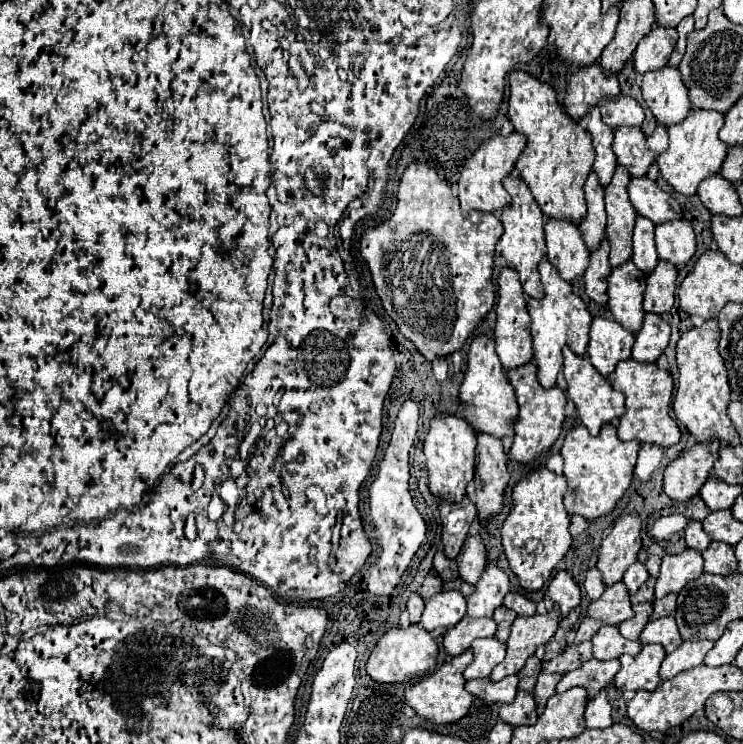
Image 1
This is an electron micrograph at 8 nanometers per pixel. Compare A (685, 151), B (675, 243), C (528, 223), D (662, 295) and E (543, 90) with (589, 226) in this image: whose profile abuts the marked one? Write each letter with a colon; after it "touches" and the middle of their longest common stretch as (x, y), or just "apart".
A: apart
B: apart
C: apart
D: apart
E: touches (584, 196)

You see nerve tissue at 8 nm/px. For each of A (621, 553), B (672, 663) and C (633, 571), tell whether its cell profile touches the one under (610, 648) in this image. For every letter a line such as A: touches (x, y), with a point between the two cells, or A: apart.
A: apart
B: apart
C: apart

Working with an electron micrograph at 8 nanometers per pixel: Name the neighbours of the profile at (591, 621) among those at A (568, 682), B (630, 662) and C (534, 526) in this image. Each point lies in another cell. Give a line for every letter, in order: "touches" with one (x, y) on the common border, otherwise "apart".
A: apart
B: apart
C: apart

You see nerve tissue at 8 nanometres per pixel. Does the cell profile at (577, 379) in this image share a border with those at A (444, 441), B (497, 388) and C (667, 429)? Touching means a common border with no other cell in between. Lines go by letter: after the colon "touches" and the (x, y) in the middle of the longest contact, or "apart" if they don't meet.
A: apart
B: apart
C: touches (622, 393)

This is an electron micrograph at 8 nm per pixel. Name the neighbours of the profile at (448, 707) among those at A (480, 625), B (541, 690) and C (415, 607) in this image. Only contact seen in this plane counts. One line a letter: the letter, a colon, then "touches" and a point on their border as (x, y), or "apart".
A: touches (460, 653)
B: apart
C: apart

